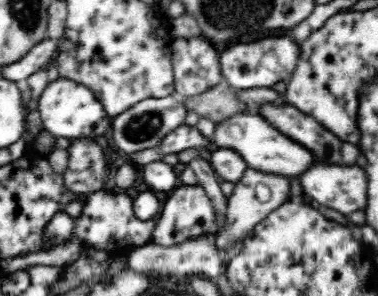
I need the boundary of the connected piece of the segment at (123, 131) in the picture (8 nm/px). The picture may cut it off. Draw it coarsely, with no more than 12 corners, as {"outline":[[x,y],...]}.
{"outline":[[177,95],[140,100],[112,117],[118,151],[161,144],[185,123]]}

